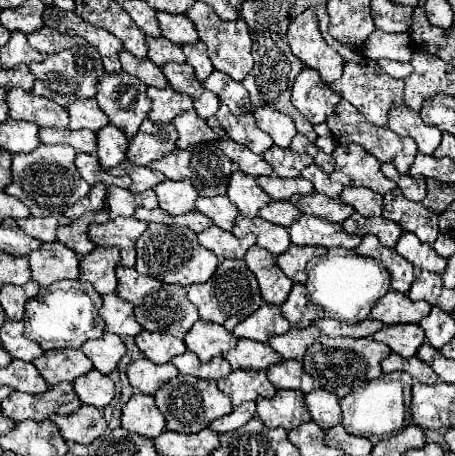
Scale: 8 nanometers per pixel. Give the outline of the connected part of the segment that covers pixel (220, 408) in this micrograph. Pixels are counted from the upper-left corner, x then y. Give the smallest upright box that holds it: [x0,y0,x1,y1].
[153,375,233,433]

